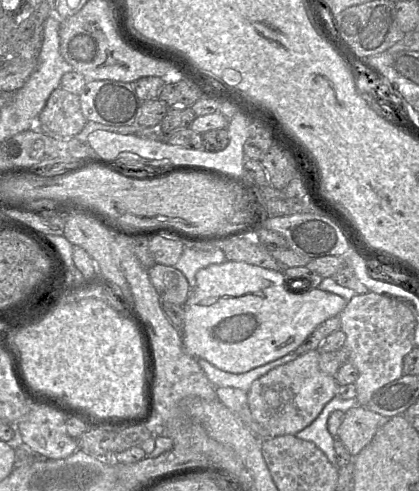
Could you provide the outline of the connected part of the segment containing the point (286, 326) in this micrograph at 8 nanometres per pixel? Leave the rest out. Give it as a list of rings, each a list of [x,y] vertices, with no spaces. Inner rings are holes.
[[[227,260],[211,264],[196,273],[195,286],[184,304],[182,340],[193,357],[203,358],[223,371],[242,374],[294,351],[319,324],[340,314],[346,304],[341,296],[318,288],[293,293],[288,289],[282,272]]]

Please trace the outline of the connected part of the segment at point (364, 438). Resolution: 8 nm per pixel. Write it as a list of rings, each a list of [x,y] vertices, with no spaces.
[[[360,405],[350,408],[344,415],[337,437],[353,456],[357,456],[370,443],[378,429],[389,419]]]

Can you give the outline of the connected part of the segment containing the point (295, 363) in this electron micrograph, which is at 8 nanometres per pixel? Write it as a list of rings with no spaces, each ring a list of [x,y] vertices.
[[[310,350],[296,359],[280,365],[259,379],[247,391],[248,404],[254,420],[270,436],[296,435],[309,426],[337,394],[336,378],[319,367],[319,350]]]

